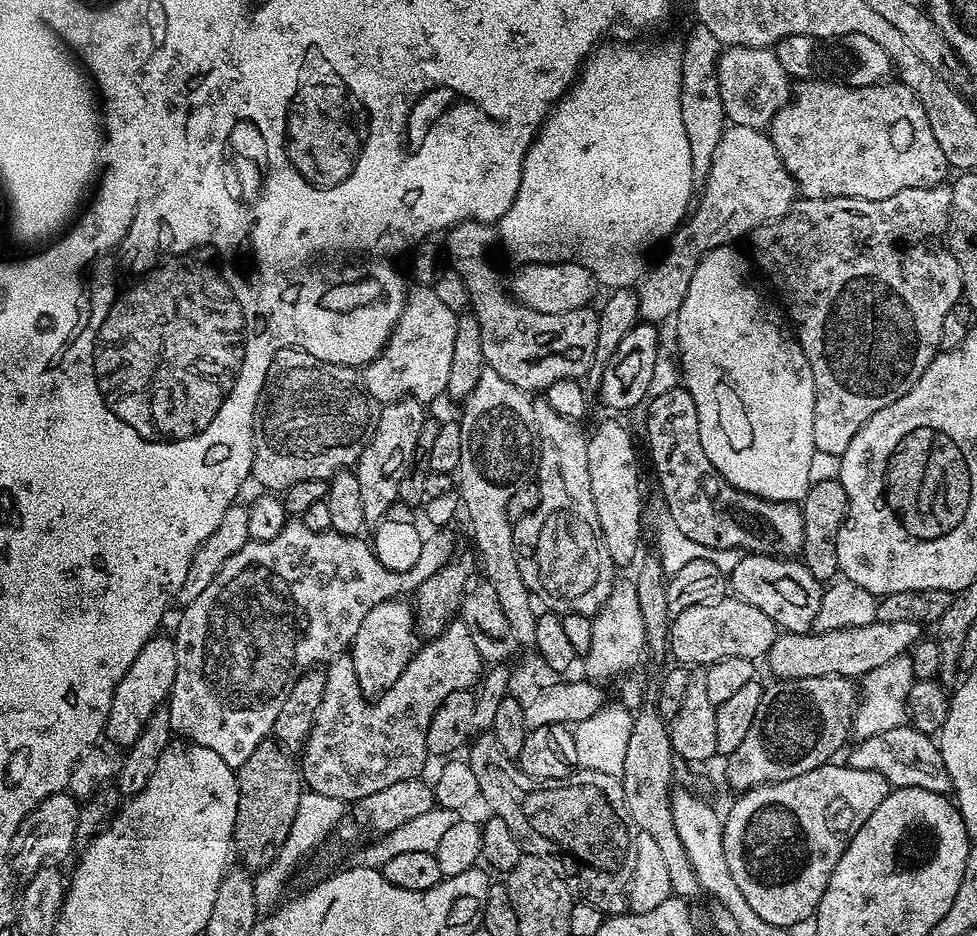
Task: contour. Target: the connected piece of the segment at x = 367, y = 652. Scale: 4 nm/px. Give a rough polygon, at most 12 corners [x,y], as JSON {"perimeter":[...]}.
{"perimeter":[[393,598],[362,618],[350,667],[384,692],[414,655],[414,608]]}

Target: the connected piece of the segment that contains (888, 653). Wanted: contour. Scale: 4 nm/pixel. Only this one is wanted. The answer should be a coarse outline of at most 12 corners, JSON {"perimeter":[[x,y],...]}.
{"perimeter":[[921,625],[777,635],[766,662],[777,681],[859,678],[903,656]]}

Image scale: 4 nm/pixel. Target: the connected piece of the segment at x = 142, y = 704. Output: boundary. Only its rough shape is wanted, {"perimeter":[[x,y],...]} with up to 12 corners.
{"perimeter":[[157,634],[114,690],[103,735],[128,750],[172,693],[176,641]]}

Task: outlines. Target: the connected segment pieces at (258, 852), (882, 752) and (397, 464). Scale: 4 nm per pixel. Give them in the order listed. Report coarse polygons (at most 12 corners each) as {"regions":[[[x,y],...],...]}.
{"regions":[[[275,739],[235,769],[234,848],[267,868],[302,795],[300,769]],[[901,726],[853,743],[850,768],[944,792],[940,745]],[[413,398],[379,409],[354,465],[365,525],[401,499],[426,419]]]}

